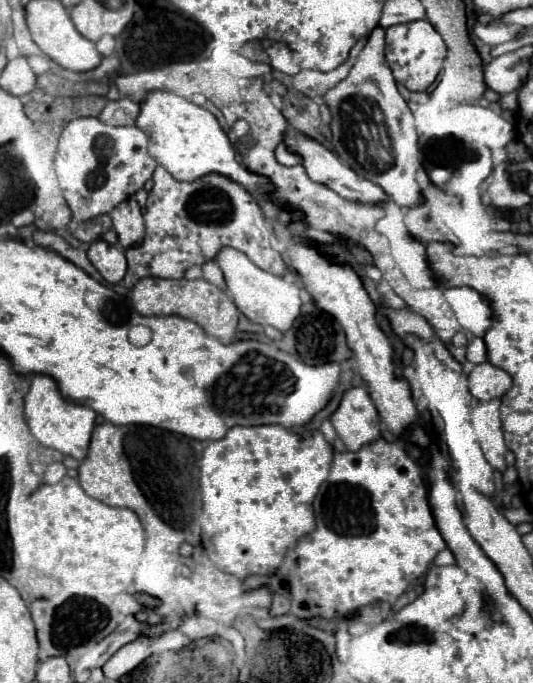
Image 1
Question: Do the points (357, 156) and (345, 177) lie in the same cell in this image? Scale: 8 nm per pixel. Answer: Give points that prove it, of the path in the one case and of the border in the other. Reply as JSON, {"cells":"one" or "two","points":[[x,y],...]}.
{"cells":"two","points":[[330,147],[342,160],[343,164],[352,168],[360,177],[378,184],[389,195],[390,199]]}

